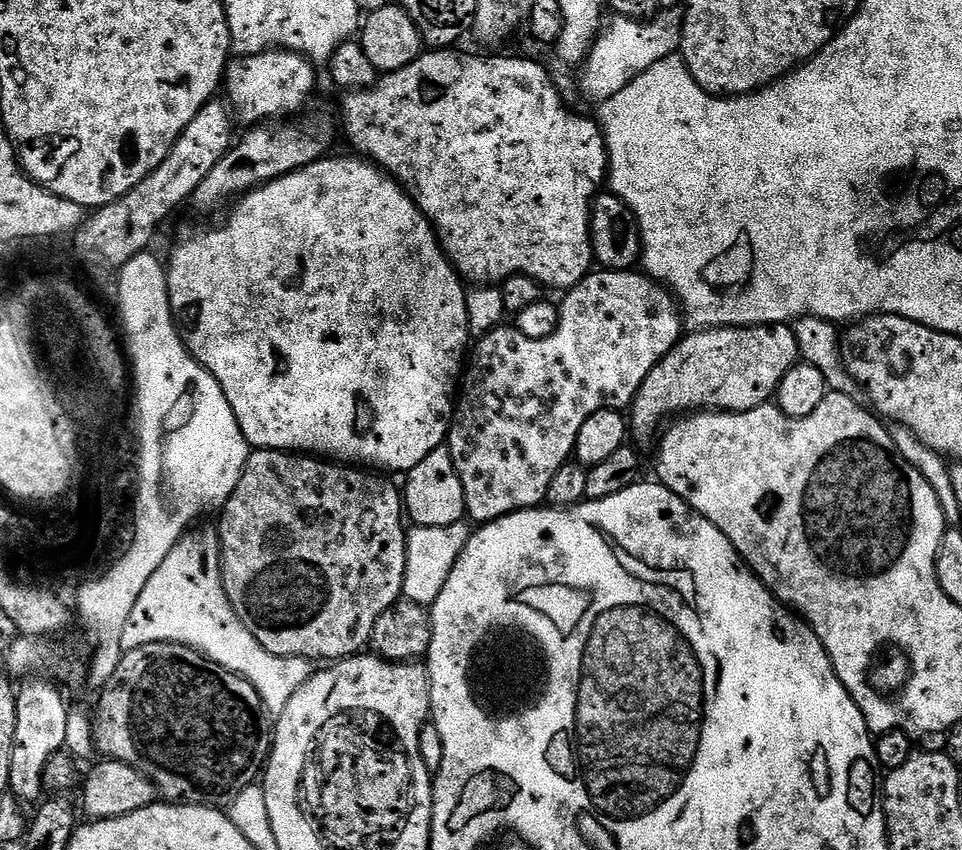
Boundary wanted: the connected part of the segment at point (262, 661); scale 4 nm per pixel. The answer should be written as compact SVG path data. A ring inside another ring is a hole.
M215 527L199 528L181 536L179 542L166 554L158 570L154 570L142 594L138 594L138 602L134 602L134 610L130 610L130 618L126 618L126 626L122 630L122 650L126 653L154 642L184 644L187 648L194 648L208 659L218 662L218 666L238 674L243 680L249 680L254 690L258 690L265 709L269 713L278 714L296 691L312 677L313 661L301 656L270 654L270 650L263 648L258 638L246 630L234 606L230 606L230 598L226 598L224 579L220 573L220 533Z

